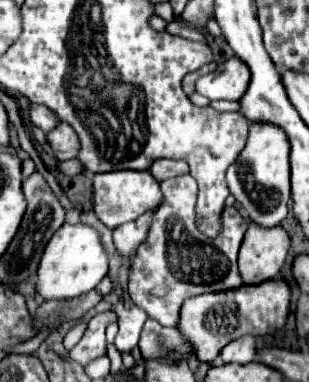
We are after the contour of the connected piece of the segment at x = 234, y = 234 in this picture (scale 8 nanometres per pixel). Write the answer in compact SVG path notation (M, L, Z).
M182 175L166 179L160 183L160 189L164 193L164 201L162 207L158 207L158 211L154 213L148 239L140 245L138 255L132 261L128 293L132 301L148 313L148 317L156 319L162 325L176 327L184 299L242 285L236 257L248 223L236 207L226 207L222 212L222 235L216 239L208 239L196 229L198 185L194 177Z

